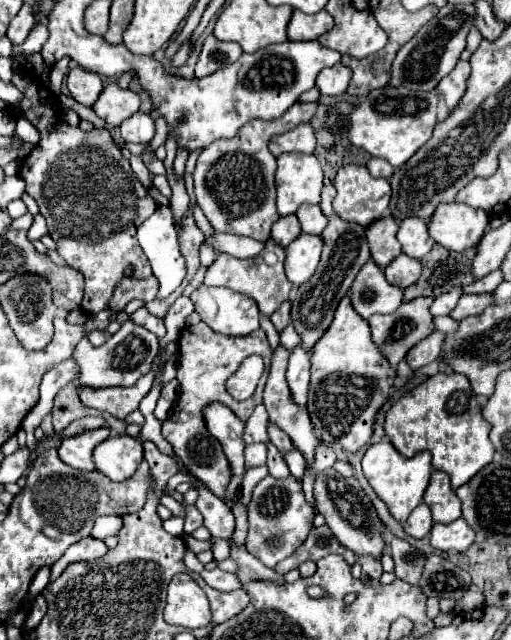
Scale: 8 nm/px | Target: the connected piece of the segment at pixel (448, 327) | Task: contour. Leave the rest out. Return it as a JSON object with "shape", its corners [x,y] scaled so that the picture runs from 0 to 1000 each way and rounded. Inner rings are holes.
{"shape":[[[881,494],[849,495],[849,508],[853,516],[861,516],[873,522],[890,519],[898,509],[898,502]]]}

